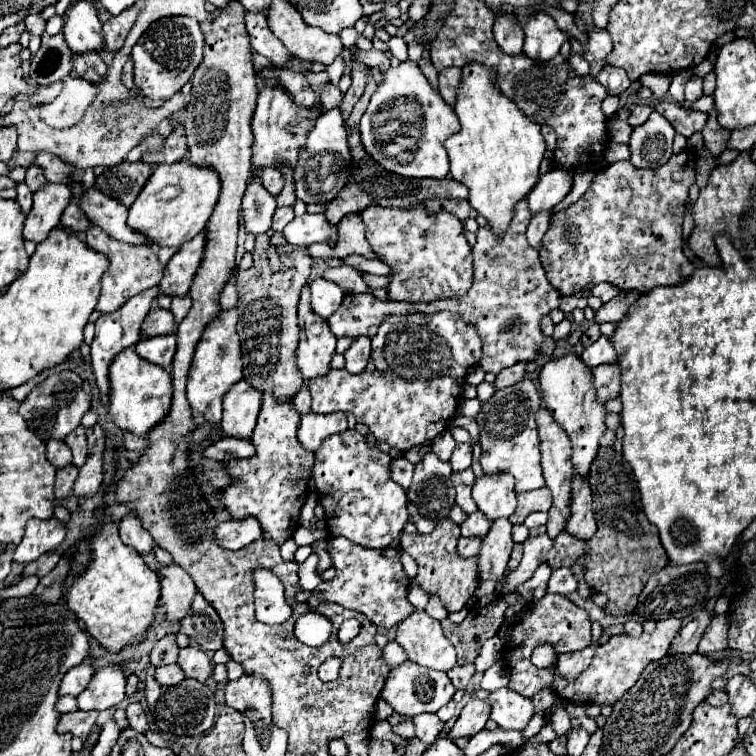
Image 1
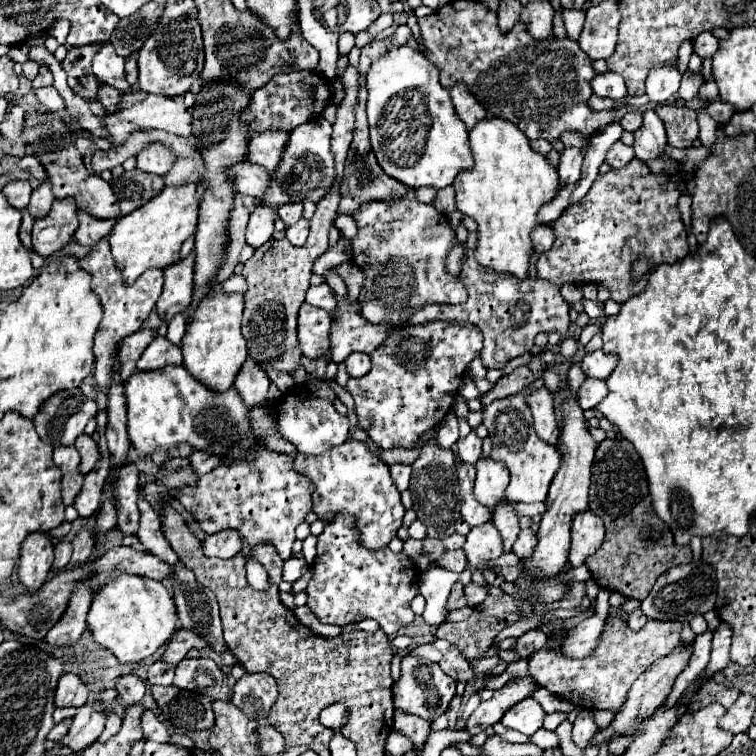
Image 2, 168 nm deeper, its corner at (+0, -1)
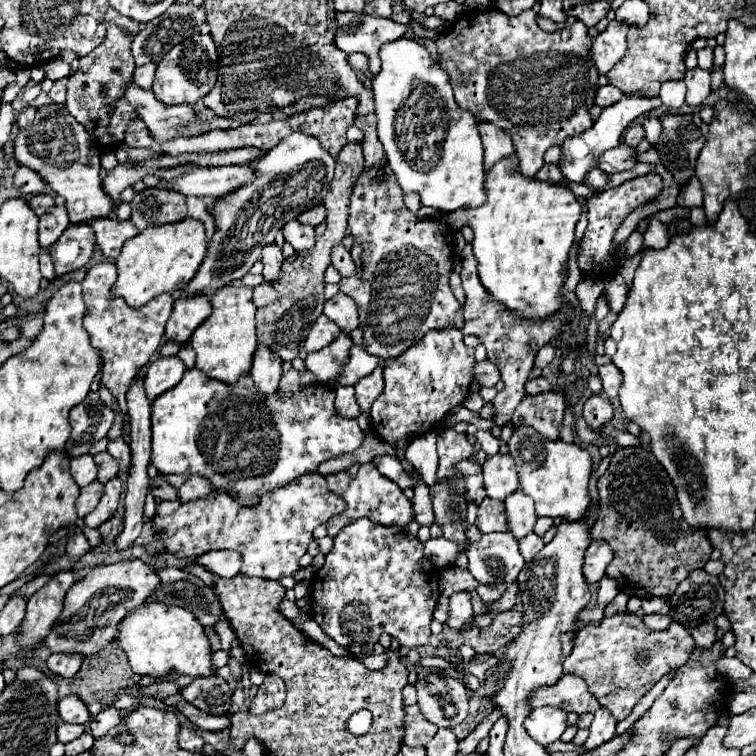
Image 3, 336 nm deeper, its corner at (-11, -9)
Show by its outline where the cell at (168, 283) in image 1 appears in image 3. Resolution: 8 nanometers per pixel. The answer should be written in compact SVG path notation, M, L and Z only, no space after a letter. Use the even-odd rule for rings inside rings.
M204 295L178 299L174 301L172 315L166 325L166 339L186 345L194 333L194 329L212 313L210 301Z

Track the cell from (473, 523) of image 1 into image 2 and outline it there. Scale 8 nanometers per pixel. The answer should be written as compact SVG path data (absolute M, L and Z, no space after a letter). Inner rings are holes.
M491 521L477 525L477 527L471 527L463 549L465 549L467 561L473 567L477 567L483 561L493 561L503 553L499 531L495 529L495 525Z

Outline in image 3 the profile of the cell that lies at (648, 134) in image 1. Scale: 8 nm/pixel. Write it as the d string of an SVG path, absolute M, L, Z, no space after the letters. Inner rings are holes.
M648 117L648 119L642 123L642 127L644 127L644 131L646 131L646 139L648 139L652 145L656 145L658 139L660 139L660 135L662 135L662 125L660 125L660 121L658 121L656 117Z

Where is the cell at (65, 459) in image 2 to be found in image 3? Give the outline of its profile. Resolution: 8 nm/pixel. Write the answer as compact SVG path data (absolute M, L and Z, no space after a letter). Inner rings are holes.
M92 455L74 457L72 463L70 463L70 471L72 471L74 481L76 481L80 487L86 487L86 485L90 485L92 481L96 481L96 475L98 475L98 467L96 467Z

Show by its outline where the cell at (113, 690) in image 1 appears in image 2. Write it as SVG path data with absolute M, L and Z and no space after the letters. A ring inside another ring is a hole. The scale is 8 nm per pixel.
M97 701L93 705L85 703L77 707L77 715L71 719L69 733L65 735L61 745L71 747L75 753L89 747L101 735L105 719L107 719L107 709L101 709L101 703Z

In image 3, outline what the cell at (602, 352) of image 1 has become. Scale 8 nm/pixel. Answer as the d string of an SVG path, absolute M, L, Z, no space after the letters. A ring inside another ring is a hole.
M612 363L608 365L602 365L600 371L598 371L600 379L602 379L602 385L604 385L604 393L608 399L614 399L618 395L618 389L620 389L620 383L622 383L622 377L620 377L620 371L618 367L614 367Z

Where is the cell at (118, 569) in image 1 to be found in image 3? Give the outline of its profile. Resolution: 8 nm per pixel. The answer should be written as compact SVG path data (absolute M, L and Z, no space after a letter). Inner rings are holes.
M146 603L132 611L118 625L118 641L130 659L130 667L138 675L150 675L162 679L170 673L190 677L212 677L216 667L212 665L212 649L204 627L198 619L182 607L166 607L162 603Z

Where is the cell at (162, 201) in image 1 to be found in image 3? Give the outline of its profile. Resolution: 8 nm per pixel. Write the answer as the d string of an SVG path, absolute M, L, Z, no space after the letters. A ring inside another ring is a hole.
M184 219L180 223L148 227L140 235L126 241L120 257L116 259L118 281L112 289L112 299L122 297L130 307L142 307L160 293L184 289L206 255L206 233L202 221Z

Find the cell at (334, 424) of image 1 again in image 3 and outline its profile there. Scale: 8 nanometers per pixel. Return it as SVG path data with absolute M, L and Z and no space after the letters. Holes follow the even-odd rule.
M188 369L182 377L182 381L178 383L178 387L162 393L154 403L152 403L152 463L156 465L158 471L162 471L164 475L166 473L184 473L184 475L200 475L204 479L210 481L212 489L214 491L224 491L224 493L230 493L234 495L238 501L256 501L260 499L262 495L266 495L268 491L276 489L276 487L284 487L288 485L288 481L296 481L300 479L302 475L308 475L308 473L314 473L314 469L328 461L328 459L334 459L334 457L340 457L340 455L346 455L346 453L352 453L354 449L358 449L364 441L364 433L360 431L358 427L358 421L356 419L346 419L346 417L340 417L334 409L334 389L328 387L328 385L322 385L322 383L316 383L316 385L308 385L296 393L280 393L276 391L274 395L262 395L260 391L256 391L254 383L252 383L252 377L250 375L242 375L238 379L238 383L234 385L228 385L228 383L220 383L220 381L214 381L210 379L208 375L204 375L200 369Z

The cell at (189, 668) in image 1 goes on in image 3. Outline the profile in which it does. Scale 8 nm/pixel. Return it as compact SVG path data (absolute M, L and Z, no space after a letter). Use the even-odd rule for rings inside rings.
M220 675L196 677L180 693L188 703L202 709L204 713L210 713L210 715L228 715L230 713L232 689Z

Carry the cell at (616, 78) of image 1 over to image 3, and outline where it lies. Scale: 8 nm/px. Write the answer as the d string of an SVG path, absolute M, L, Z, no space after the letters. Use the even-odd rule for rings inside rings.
M606 85L606 87L600 87L600 89L598 89L596 99L594 99L594 105L598 105L598 107L604 109L604 107L608 107L608 105L618 103L622 97L624 97L624 93L622 93L620 89L616 89L616 87L612 87L612 85Z

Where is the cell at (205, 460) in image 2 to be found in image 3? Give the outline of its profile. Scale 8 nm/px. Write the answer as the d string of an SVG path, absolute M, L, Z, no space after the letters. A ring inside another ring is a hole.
M192 475L178 489L178 501L196 501L200 497L206 497L208 493L212 493L212 485L204 477Z

